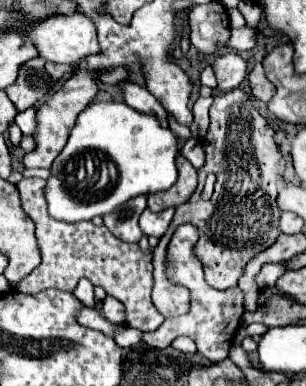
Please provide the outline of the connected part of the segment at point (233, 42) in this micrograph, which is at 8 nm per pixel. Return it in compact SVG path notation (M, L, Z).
M243 26L239 30L233 28L229 46L237 50L251 50L255 46L255 34L257 34L257 28L249 28L249 26Z

